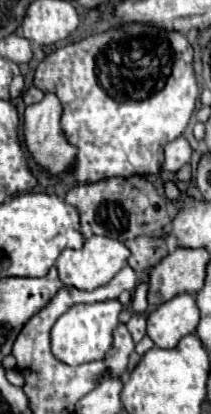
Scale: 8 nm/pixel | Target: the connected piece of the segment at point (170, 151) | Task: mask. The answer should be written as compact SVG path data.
M177 137L173 143L165 145L165 163L163 163L163 169L175 173L185 163L189 163L189 159L191 159L191 147L189 147L187 139L185 137Z

